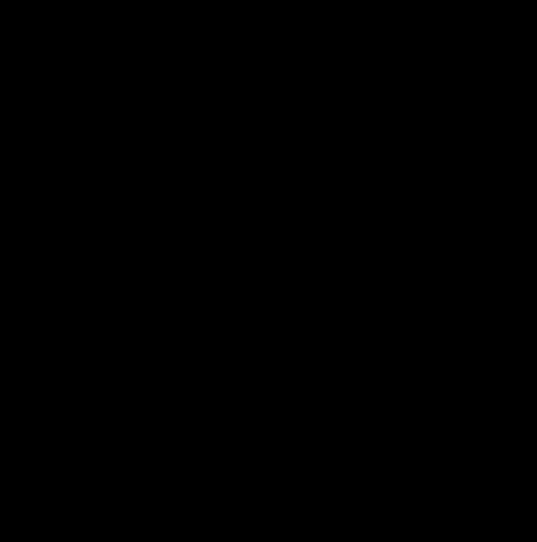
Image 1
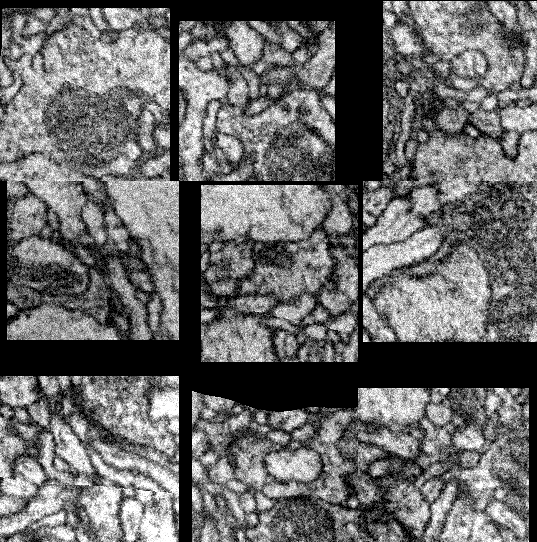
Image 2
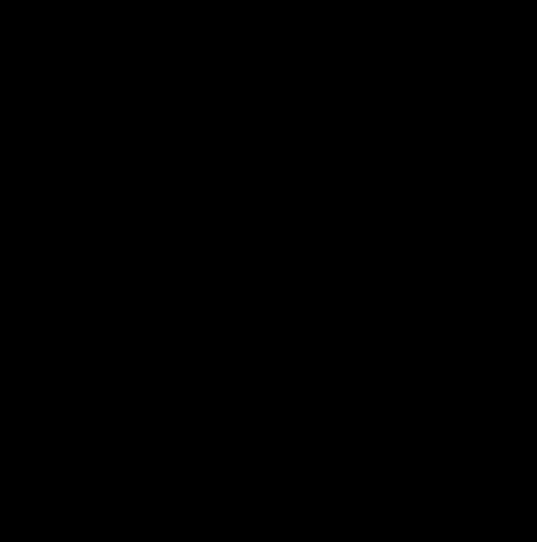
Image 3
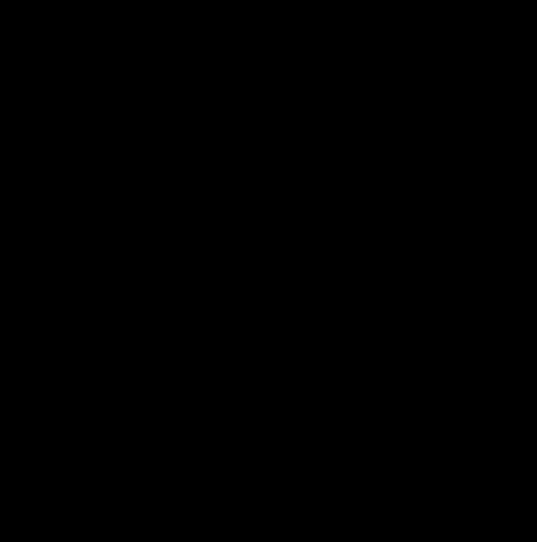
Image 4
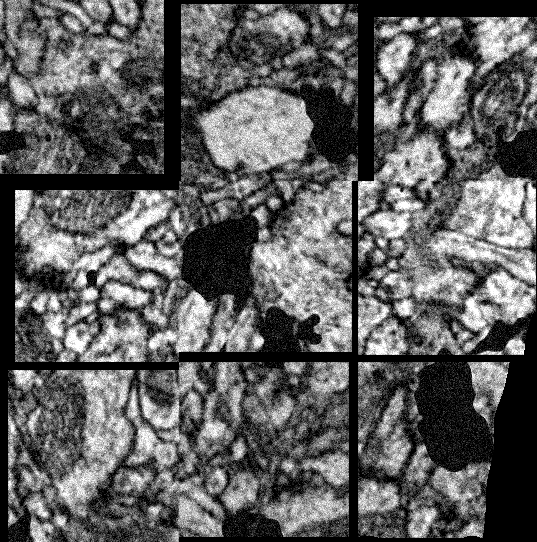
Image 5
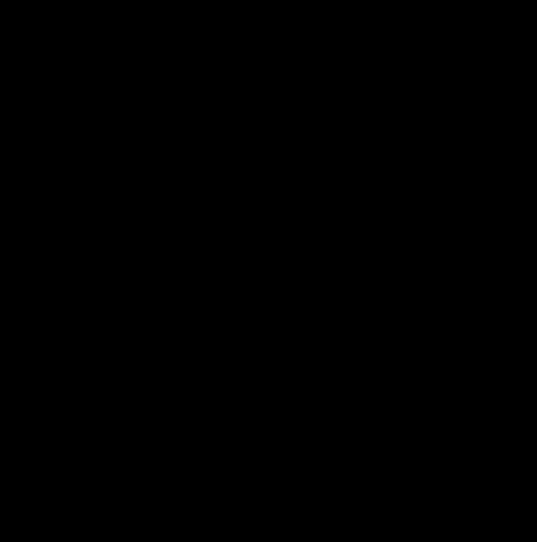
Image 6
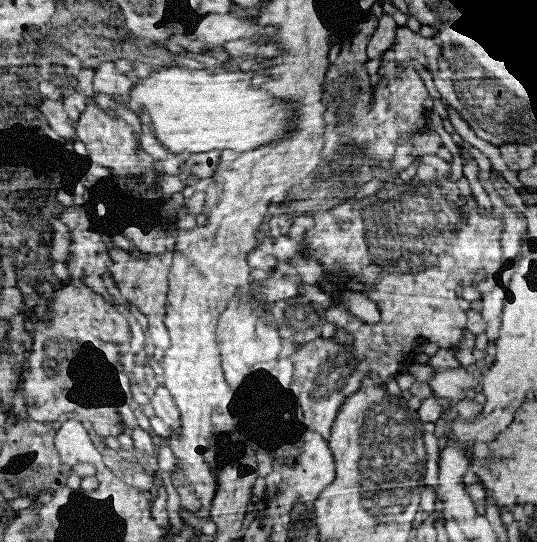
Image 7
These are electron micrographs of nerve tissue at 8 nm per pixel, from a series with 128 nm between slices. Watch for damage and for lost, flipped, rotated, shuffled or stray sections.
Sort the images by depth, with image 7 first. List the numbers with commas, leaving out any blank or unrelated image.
7, 5, 2

